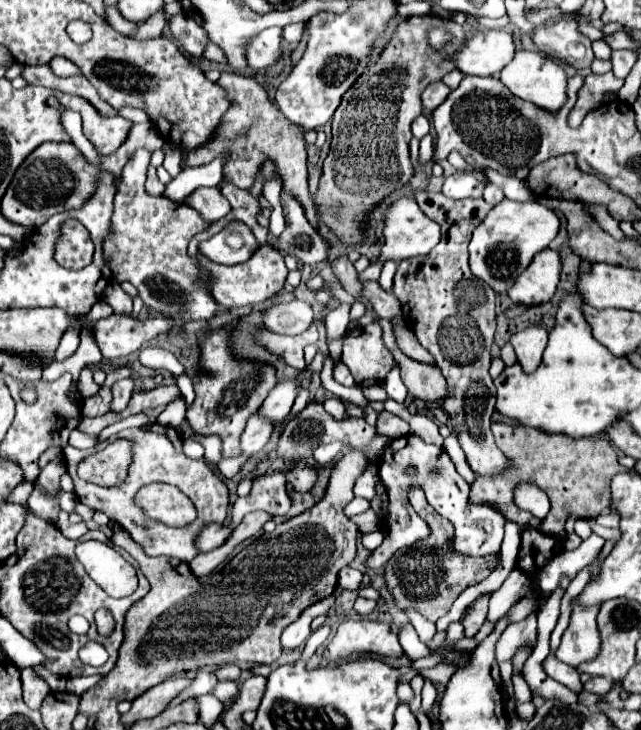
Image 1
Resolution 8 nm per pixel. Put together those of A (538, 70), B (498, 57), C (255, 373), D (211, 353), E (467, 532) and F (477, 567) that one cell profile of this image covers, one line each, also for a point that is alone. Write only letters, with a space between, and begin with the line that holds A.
A
B
C D
E
F

